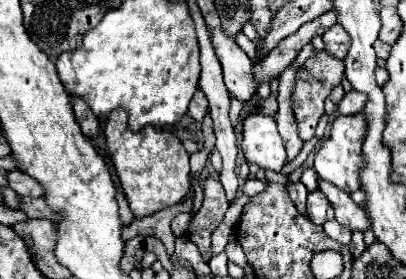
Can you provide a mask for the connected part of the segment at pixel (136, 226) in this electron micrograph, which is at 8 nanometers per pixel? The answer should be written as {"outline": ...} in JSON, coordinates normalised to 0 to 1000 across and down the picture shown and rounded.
{"outline":[[[478,695],[463,710],[463,717],[448,717],[429,738],[414,738],[394,760],[384,760],[379,774],[369,781],[330,781],[320,810],[305,810],[305,860],[320,860],[330,846],[379,846],[389,860],[404,867],[409,882],[411,910],[429,910],[429,860],[433,846],[424,839],[424,817],[419,817],[419,796],[433,767],[443,760],[473,760],[473,731],[478,731]]]}

